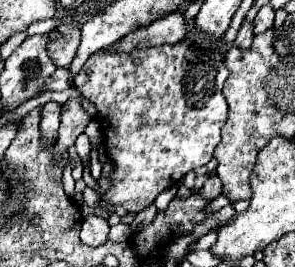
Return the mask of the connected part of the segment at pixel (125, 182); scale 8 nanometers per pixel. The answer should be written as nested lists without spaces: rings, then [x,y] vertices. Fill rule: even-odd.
[[[190,43],[134,49],[130,53],[98,51],[90,55],[86,65],[82,65],[74,77],[74,85],[98,107],[98,119],[104,127],[104,149],[116,165],[112,187],[102,195],[108,205],[138,213],[152,205],[162,191],[180,183],[188,171],[206,165],[212,159],[228,113],[222,95],[222,83],[226,77],[228,69],[224,67],[224,55],[220,51],[198,49]]]

